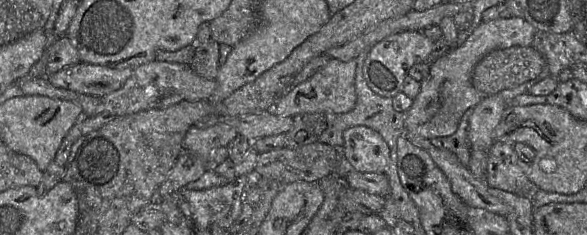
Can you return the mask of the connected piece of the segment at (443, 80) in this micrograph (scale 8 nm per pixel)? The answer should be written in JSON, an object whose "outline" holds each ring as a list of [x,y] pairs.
{"outline":[[[519,17],[481,22],[464,44],[451,49],[431,64],[429,75],[420,81],[420,91],[405,113],[405,131],[426,139],[455,133],[465,111],[474,108],[487,96],[477,91],[472,84],[472,72],[476,64],[495,50],[531,46],[536,32],[529,22]]]}

